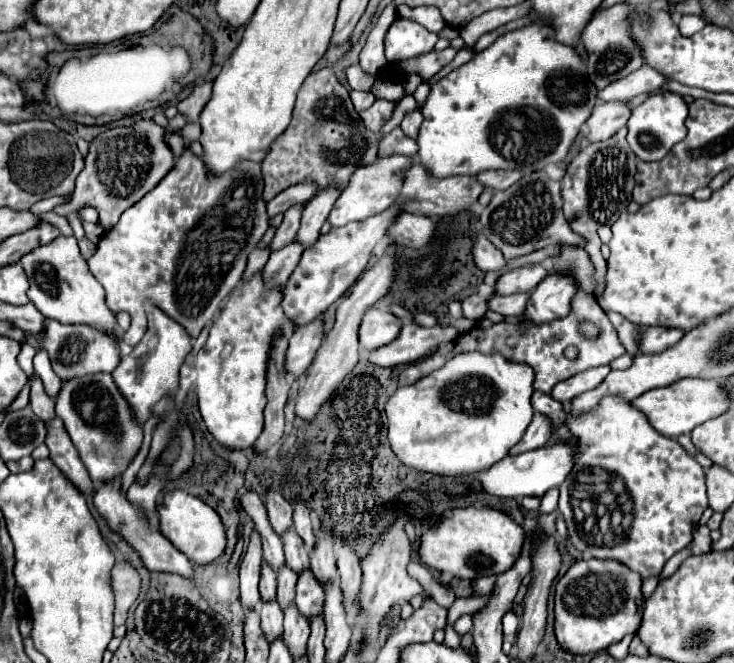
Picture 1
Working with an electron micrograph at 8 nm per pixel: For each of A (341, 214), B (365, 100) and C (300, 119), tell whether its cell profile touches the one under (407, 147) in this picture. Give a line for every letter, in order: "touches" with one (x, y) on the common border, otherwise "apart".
A: touches (397, 153)
B: apart
C: touches (383, 137)

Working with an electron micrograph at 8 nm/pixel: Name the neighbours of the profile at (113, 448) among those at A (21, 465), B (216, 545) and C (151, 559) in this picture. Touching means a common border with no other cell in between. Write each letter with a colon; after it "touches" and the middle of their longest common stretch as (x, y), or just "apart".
A: apart
B: apart
C: touches (106, 482)

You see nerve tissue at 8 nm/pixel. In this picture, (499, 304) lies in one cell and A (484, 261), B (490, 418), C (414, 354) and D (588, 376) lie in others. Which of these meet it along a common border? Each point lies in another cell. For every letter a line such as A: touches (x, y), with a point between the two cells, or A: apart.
A: apart
B: apart
C: apart
D: apart

